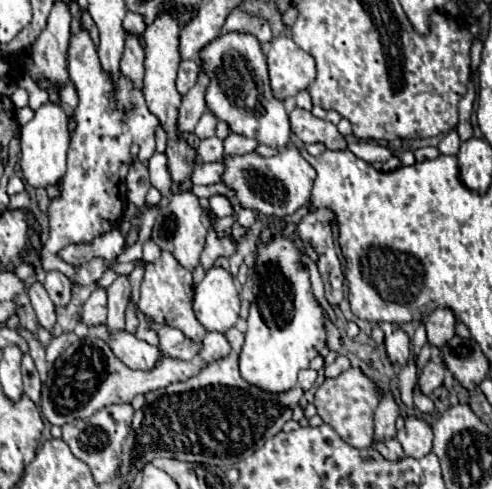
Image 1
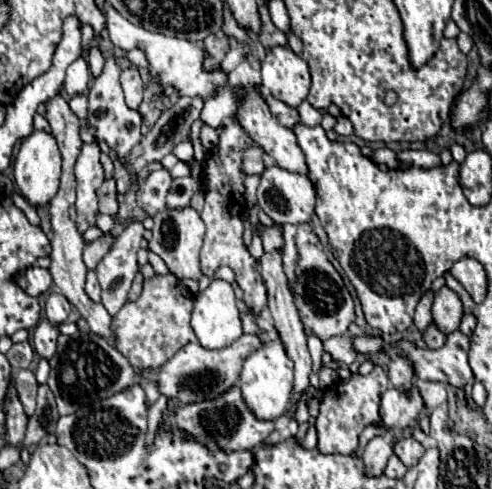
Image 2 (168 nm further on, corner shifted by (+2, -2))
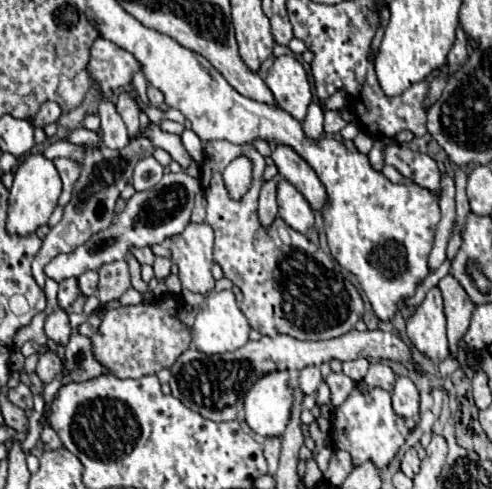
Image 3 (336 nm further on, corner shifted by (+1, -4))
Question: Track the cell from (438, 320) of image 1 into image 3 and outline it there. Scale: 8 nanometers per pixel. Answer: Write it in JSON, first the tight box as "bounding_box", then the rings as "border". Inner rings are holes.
{"bounding_box":[438,274,474,356],"border":[[[450,274],[440,280],[438,288],[442,290],[442,296],[444,296],[444,314],[446,314],[446,322],[448,322],[448,342],[450,342],[450,350],[454,356],[464,332],[468,330],[474,304],[470,302],[470,298],[462,290],[462,286]]]}

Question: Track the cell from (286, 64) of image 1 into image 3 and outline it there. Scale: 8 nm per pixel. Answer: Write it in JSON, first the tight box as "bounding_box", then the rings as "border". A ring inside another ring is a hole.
{"bounding_box":[264,56,312,122],"border":[[[278,56],[264,82],[272,90],[278,106],[302,122],[312,102],[312,90],[302,64],[294,56]]]}

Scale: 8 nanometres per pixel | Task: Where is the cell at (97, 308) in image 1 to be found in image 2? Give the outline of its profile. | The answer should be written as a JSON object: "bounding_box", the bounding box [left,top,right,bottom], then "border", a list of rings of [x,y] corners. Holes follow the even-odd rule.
{"bounding_box":[85,270,101,302],"border":[[[89,270],[89,272],[87,272],[87,284],[85,284],[85,292],[87,292],[87,296],[89,296],[93,302],[101,302],[101,296],[99,296],[101,288],[97,286],[97,276],[95,276],[95,272],[93,272],[93,270]]]}

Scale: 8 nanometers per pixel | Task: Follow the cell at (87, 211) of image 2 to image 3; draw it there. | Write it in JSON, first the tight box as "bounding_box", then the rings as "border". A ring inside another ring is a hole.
{"bounding_box":[54,158,82,206],"border":[[[54,158],[54,166],[60,172],[60,178],[62,178],[62,184],[64,184],[58,204],[66,206],[70,202],[74,184],[78,182],[78,172],[82,172],[82,164],[78,164],[76,160],[70,160],[70,158]]]}

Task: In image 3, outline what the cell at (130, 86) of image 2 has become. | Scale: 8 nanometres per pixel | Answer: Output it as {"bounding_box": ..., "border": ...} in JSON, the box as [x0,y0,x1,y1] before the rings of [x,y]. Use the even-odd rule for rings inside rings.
{"bounding_box":[116,90,140,138],"border":[[[122,90],[122,92],[118,94],[116,108],[118,108],[118,112],[120,112],[120,116],[122,116],[122,120],[124,120],[126,128],[128,128],[130,138],[138,136],[138,116],[140,116],[140,108],[136,106],[134,98],[132,98],[126,90]]]}

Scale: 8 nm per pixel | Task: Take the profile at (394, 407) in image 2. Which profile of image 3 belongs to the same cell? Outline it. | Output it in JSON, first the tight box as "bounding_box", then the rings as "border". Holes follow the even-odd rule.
{"bounding_box":[332,388,408,468],"border":[[[354,388],[346,402],[334,410],[332,426],[338,438],[336,446],[348,450],[356,466],[366,460],[372,460],[376,468],[384,468],[396,456],[396,452],[400,450],[408,436],[406,420],[402,420],[402,416],[394,412],[390,404],[390,394],[382,388],[374,388],[368,394],[362,394],[358,388]]]}

